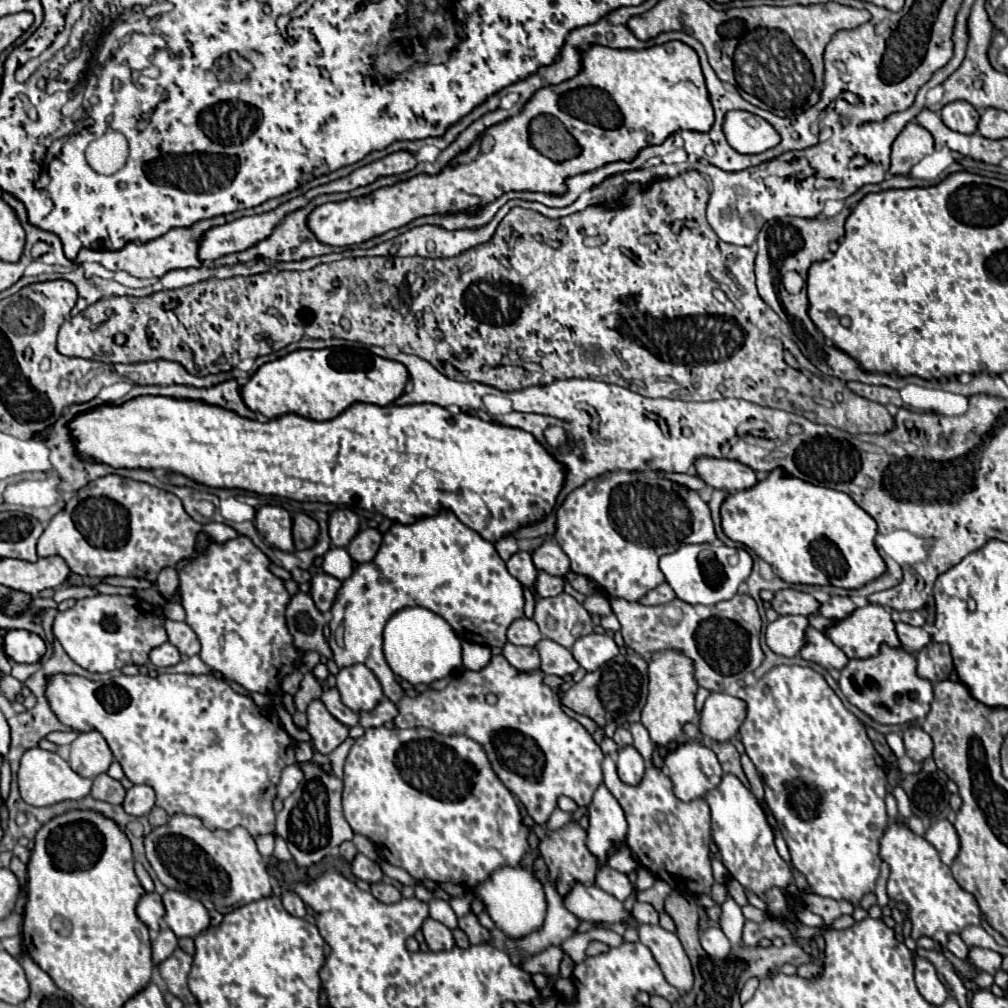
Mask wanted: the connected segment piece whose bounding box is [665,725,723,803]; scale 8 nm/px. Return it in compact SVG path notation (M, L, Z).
M689 725L689 729L685 729L687 737L697 737L693 741L687 741L683 745L679 745L675 751L671 751L667 757L665 757L665 773L669 775L671 783L673 783L673 793L677 799L689 803L693 799L701 799L705 797L705 793L713 787L719 785L721 777L723 777L723 771L721 771L721 765L715 757L715 753L703 745L701 741L701 733L699 733L699 727L697 725Z

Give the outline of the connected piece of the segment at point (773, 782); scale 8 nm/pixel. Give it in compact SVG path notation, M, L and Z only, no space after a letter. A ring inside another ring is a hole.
M781 665L781 667L775 667L771 669L765 677L761 677L753 687L743 687L737 691L737 699L745 701L747 705L747 717L739 729L741 733L741 741L745 745L745 751L749 755L749 759L753 761L753 765L757 767L761 779L763 779L763 785L765 785L765 801L777 821L777 827L779 831L783 833L785 837L785 843L789 847L789 853L791 853L791 863L807 877L811 889L821 895L821 897L831 897L831 899L837 899L837 901L849 901L853 905L859 905L861 897L867 895L867 893L873 893L875 889L875 881L881 873L881 859L879 859L879 839L881 839L881 833L885 831L885 825L887 825L887 811L885 811L885 795L887 795L887 777L885 777L885 771L883 771L883 757L875 751L873 743L869 741L867 733L865 733L865 727L863 723L853 715L849 713L841 699L833 693L833 689L827 685L827 681L815 673L813 669L809 667L799 667L799 665Z

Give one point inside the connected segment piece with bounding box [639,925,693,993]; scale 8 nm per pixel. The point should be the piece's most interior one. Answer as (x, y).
(666, 948)

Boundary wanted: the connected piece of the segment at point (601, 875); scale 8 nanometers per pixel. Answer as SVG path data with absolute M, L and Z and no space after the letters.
M605 865L605 869L599 869L597 871L597 877L595 877L595 885L601 887L603 891L611 893L613 897L617 897L619 901L625 901L633 891L633 883L627 879L627 875L611 869L609 865Z

